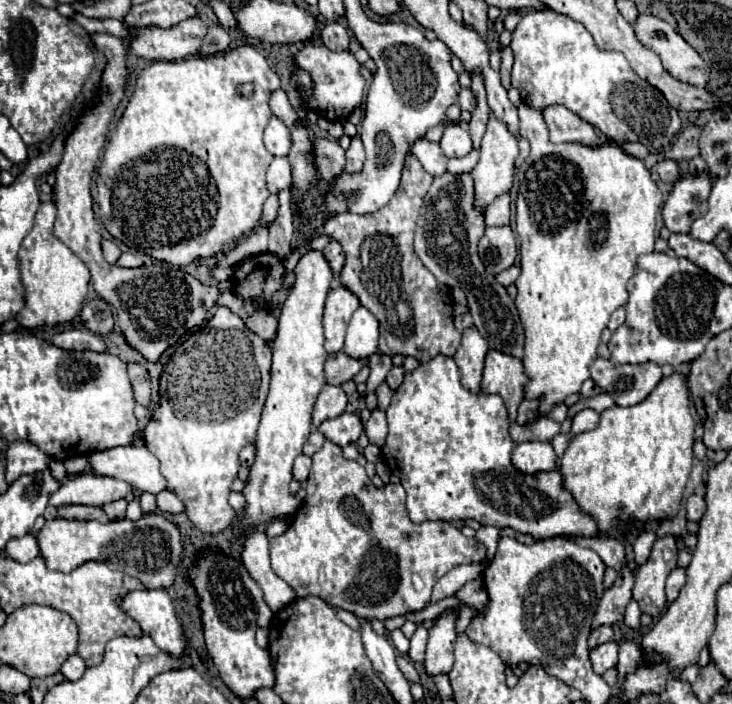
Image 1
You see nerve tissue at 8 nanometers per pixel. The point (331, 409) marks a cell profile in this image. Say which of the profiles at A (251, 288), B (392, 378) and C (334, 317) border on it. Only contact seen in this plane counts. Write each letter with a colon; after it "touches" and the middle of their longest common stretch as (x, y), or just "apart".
A: apart
B: apart
C: apart

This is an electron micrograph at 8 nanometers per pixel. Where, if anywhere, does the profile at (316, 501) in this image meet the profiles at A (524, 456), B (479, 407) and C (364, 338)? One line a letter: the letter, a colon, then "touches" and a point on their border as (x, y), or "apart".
A: apart
B: touches (424, 520)
C: apart

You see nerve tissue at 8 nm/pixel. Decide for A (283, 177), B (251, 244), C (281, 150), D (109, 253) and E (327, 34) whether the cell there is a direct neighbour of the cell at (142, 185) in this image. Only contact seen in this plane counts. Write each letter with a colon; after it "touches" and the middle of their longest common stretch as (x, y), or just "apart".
A: touches (265, 177)
B: touches (239, 241)
C: touches (262, 137)
D: touches (115, 240)
E: apart

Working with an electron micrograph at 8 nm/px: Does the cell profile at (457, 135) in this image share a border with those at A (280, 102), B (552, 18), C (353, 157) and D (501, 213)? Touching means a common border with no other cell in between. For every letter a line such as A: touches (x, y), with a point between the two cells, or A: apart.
A: apart
B: apart
C: apart
D: apart

